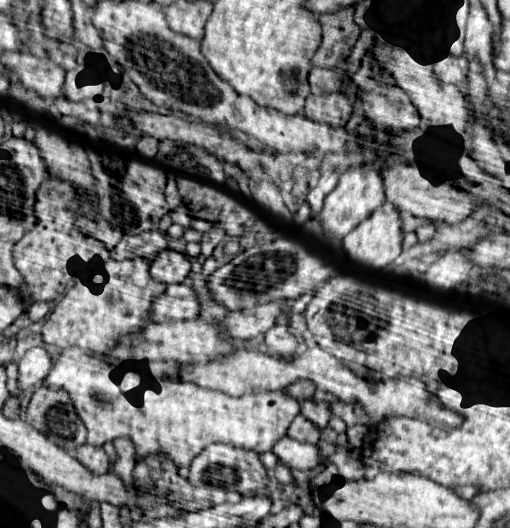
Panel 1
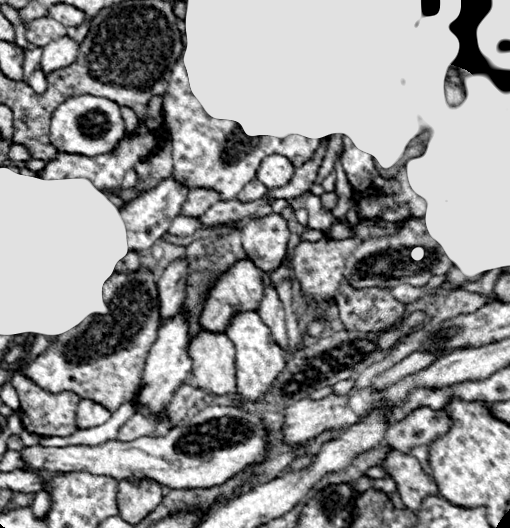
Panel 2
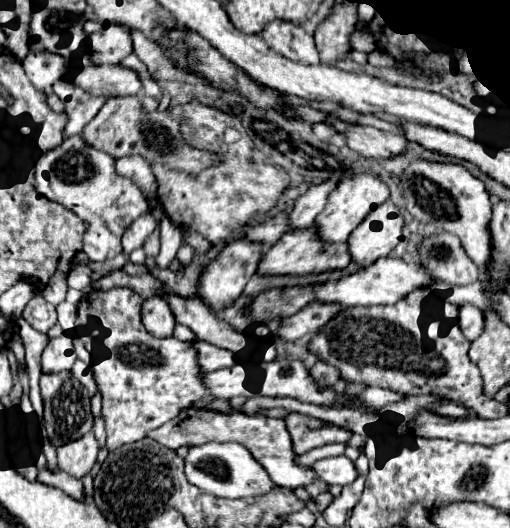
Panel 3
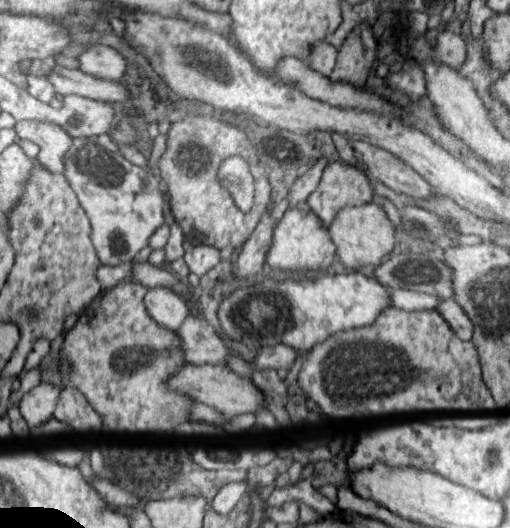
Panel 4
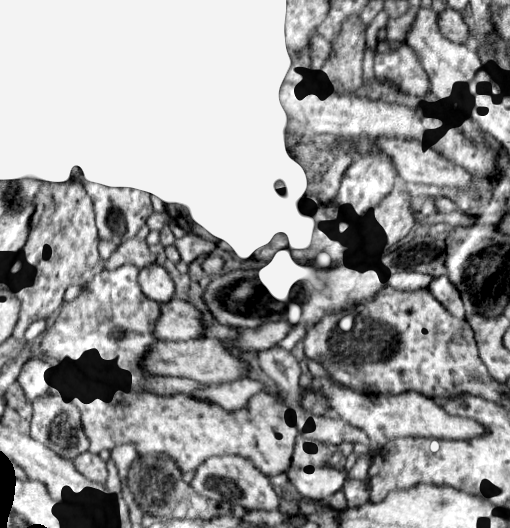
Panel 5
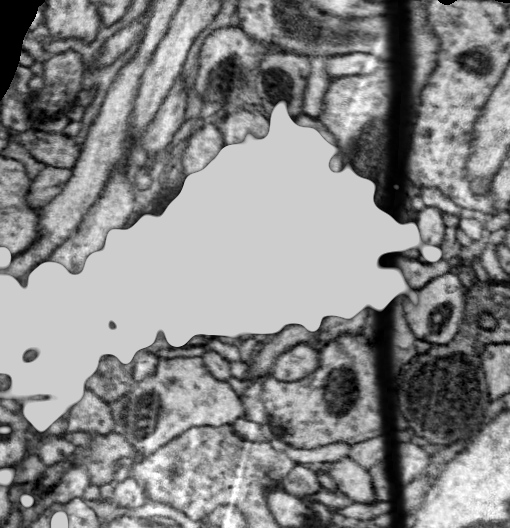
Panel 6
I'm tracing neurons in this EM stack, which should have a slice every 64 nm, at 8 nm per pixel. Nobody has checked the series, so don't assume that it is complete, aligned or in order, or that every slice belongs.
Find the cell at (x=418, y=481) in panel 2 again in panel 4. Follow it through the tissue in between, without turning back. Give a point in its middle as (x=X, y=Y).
(x=356, y=59)

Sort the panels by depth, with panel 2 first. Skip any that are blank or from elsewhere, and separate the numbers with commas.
2, 3, 6, 4, 5, 1

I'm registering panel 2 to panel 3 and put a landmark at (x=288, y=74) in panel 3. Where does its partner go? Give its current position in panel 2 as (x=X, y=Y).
(x=389, y=406)

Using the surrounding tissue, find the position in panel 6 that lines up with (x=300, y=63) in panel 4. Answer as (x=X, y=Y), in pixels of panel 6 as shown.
(x=55, y=199)

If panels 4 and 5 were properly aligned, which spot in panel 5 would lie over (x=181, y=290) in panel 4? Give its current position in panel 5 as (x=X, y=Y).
(x=171, y=271)

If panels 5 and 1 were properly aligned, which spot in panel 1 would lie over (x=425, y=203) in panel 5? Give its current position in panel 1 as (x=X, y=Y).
(x=411, y=229)

